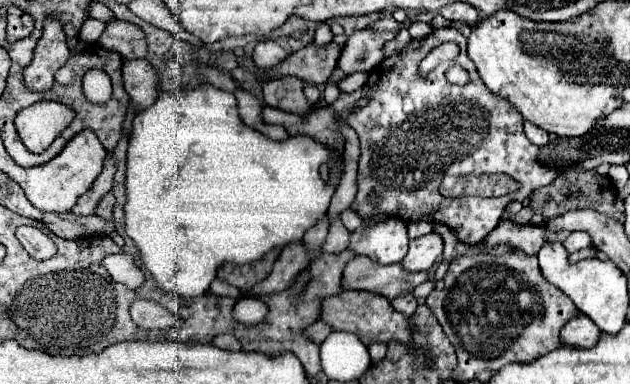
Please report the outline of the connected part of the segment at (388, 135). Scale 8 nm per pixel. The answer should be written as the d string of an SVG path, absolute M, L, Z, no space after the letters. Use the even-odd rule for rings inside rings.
M454 28L434 30L422 40L410 40L400 54L384 58L376 68L372 68L362 88L352 94L340 94L338 100L326 108L314 108L306 120L270 106L264 106L262 120L264 124L282 124L290 136L304 134L334 148L336 154L344 148L344 136L338 128L338 120L344 120L356 130L360 140L358 192L350 208L362 218L368 216L372 212L372 202L368 198L374 192L380 200L376 210L394 214L406 222L430 220L446 224L456 232L456 238L466 244L482 242L488 232L498 226L508 202L522 202L534 186L546 186L556 178L556 170L544 168L536 162L538 146L528 138L522 138L522 114L508 100L486 88L474 62L466 54L466 38ZM448 40L462 46L458 58L444 62L430 74L422 76L420 62L434 46ZM454 64L462 66L470 74L470 82L466 86L456 86L446 80L444 74ZM362 96L368 96L368 106L358 112L350 112ZM446 174L508 174L518 180L522 188L500 198L444 198L440 196L438 186Z

